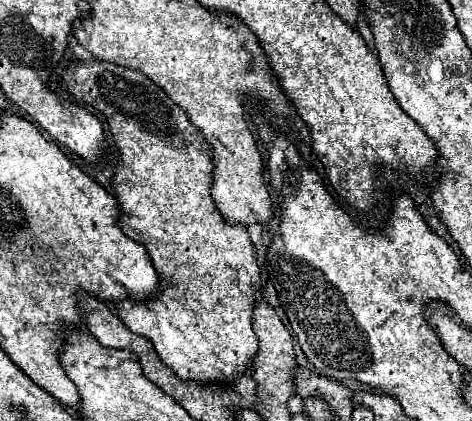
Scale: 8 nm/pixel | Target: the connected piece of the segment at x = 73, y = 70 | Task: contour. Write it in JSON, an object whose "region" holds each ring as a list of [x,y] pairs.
{"region":[[[74,60],[64,70],[60,86],[76,100],[90,104],[104,114],[120,158],[110,182],[120,206],[120,230],[146,246],[152,266],[160,276],[160,290],[154,298],[140,302],[140,306],[114,302],[116,316],[134,334],[146,336],[154,344],[160,360],[180,374],[180,378],[208,382],[230,382],[240,378],[258,350],[258,338],[252,332],[250,318],[256,306],[254,292],[260,290],[262,284],[246,226],[226,222],[210,196],[210,172],[214,162],[204,136],[194,130],[184,110],[176,106],[164,90],[134,70],[118,68],[110,62]]]}

